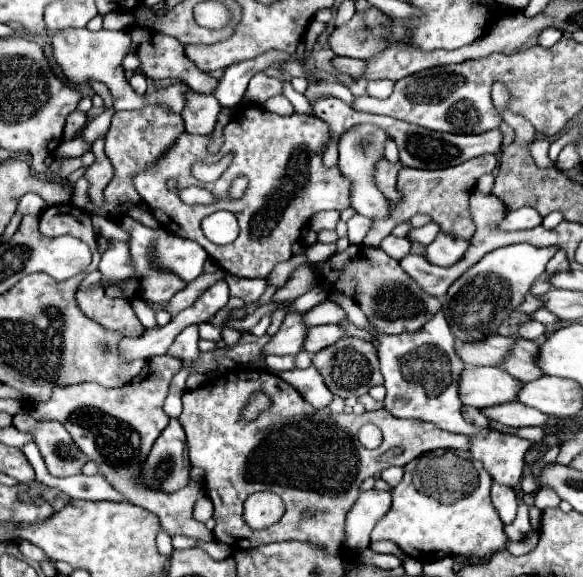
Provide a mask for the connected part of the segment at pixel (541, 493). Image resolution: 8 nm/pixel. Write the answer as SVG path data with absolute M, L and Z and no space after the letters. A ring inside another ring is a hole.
M541 488L541 490L537 490L537 494L535 494L535 506L537 506L539 510L555 508L555 506L559 506L559 496L557 496L553 490L549 490L549 488Z

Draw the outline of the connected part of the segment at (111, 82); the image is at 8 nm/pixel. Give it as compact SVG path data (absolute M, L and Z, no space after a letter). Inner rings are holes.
M67 28L61 32L55 32L51 36L51 48L53 48L53 60L55 64L61 68L63 76L79 86L91 80L103 82L109 86L111 96L113 96L113 104L119 110L141 110L145 106L163 106L165 110L179 114L185 106L187 100L187 92L191 92L191 88L183 82L159 88L157 94L137 94L133 92L133 88L129 86L125 72L121 68L121 60L123 56L127 56L129 50L129 36L125 36L125 32L109 32L109 30L99 30L99 32L91 32L87 28Z

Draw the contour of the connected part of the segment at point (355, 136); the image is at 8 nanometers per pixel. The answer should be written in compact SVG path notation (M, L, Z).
M355 124L339 138L339 170L351 182L351 188L349 188L351 208L357 214L363 214L367 218L377 218L387 214L387 200L379 192L377 184L373 184L373 172L377 170L377 160L385 156L387 140L389 140L389 134L377 128L375 124Z

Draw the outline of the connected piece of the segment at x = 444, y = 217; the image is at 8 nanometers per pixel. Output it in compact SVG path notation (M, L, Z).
M485 154L472 158L457 166L439 168L437 170L423 170L418 168L403 167L397 174L397 190L401 192L401 200L393 202L389 200L389 214L385 218L373 220L373 228L367 232L363 244L377 248L379 242L393 232L393 228L401 222L409 222L415 214L427 214L433 222L437 222L445 232L469 240L475 232L473 218L469 216L469 196L475 190L475 182L479 176L489 174L497 166L497 158L494 154Z

